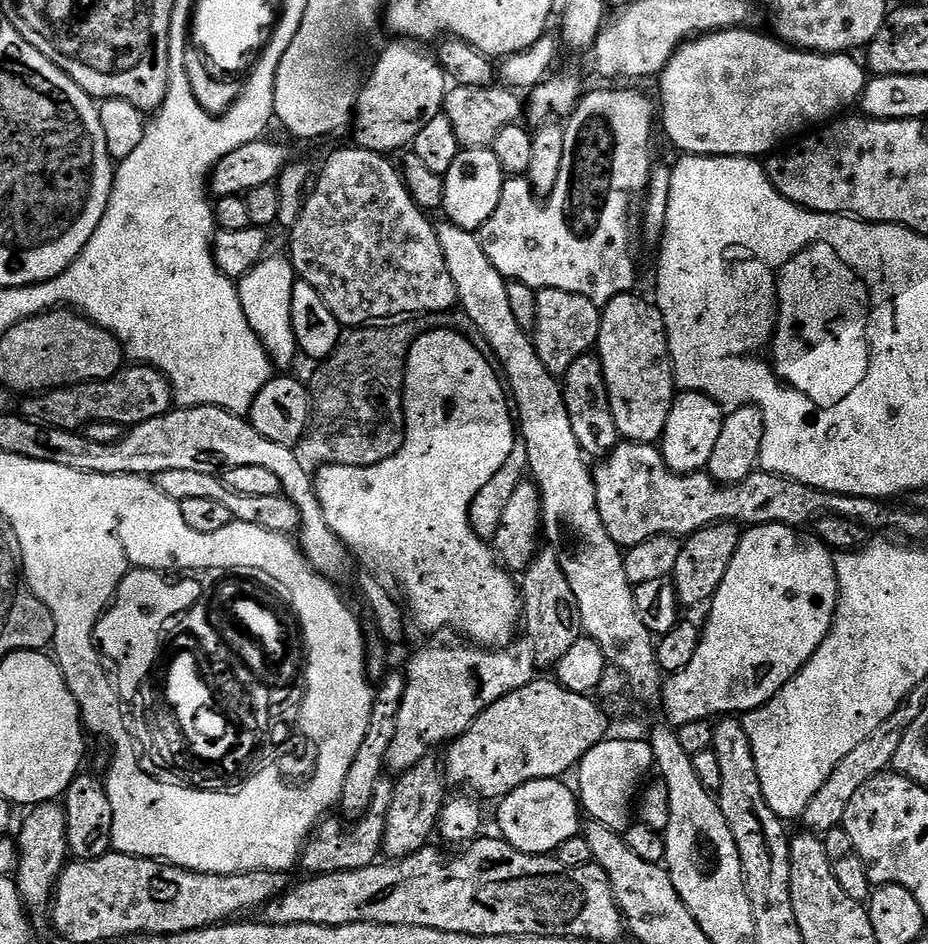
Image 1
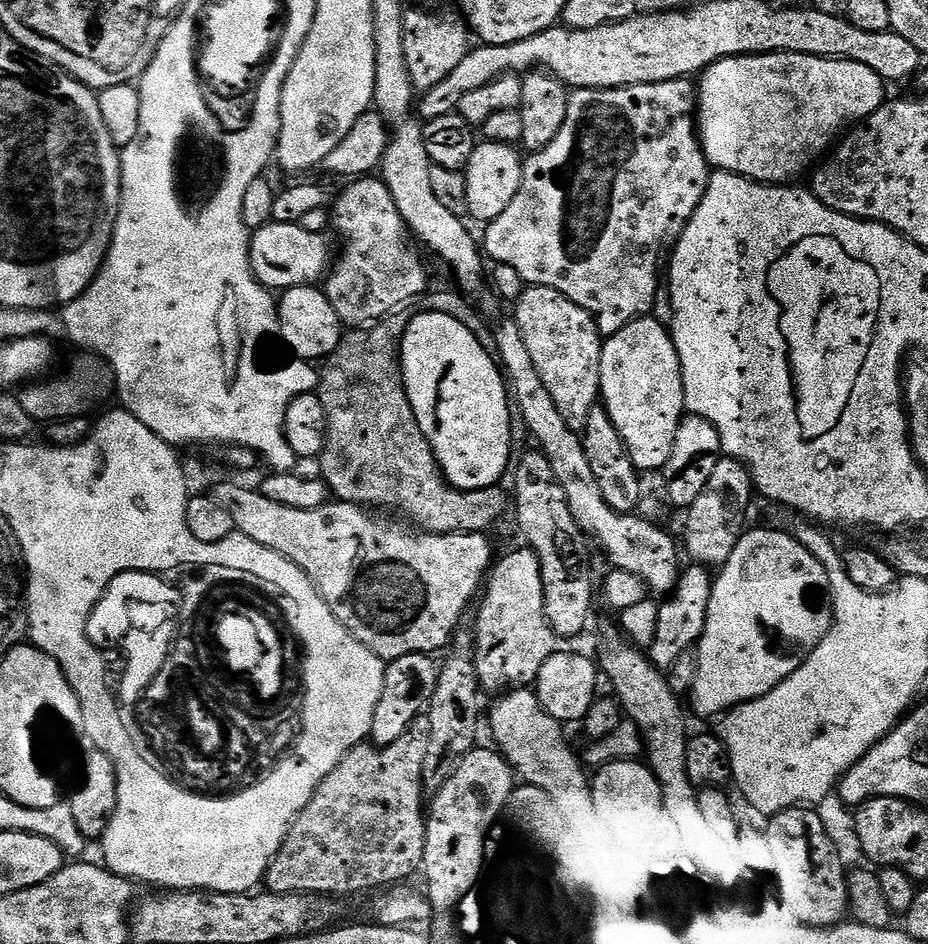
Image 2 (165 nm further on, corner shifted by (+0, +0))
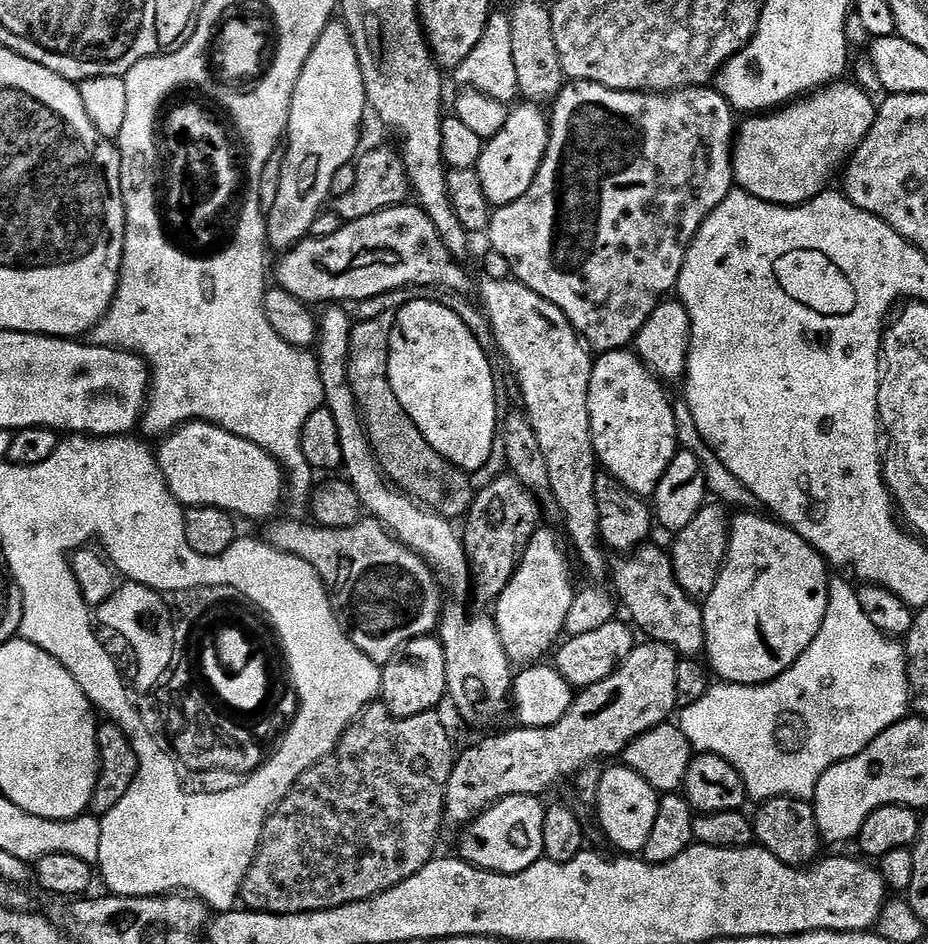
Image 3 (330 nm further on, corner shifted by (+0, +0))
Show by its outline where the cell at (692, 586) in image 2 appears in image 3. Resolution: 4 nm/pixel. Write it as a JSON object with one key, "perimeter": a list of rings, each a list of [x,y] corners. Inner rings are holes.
{"perimeter":[[[657,642],[637,643],[635,650],[622,662],[620,669],[610,678],[594,686],[583,689],[573,699],[570,710],[554,726],[545,728],[525,728],[515,726],[509,732],[500,732],[497,736],[488,736],[477,742],[473,748],[459,753],[456,765],[450,774],[444,799],[444,823],[450,829],[463,829],[472,823],[484,809],[505,796],[535,796],[552,788],[563,776],[575,777],[587,764],[603,761],[603,756],[619,757],[627,744],[634,738],[648,732],[651,728],[665,723],[668,716],[677,711],[678,697],[676,680],[672,676],[672,667],[678,663],[678,653],[666,644]]]}

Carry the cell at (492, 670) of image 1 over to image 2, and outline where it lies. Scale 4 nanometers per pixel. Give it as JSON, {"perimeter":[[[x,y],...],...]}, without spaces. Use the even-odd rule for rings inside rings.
{"perimeter":[[[519,547],[495,561],[478,600],[480,609],[476,612],[476,678],[481,689],[488,691],[489,688],[492,692],[497,691],[496,693],[513,686],[531,685],[538,670],[546,666],[546,658],[550,658],[558,650],[557,634],[546,618],[542,566],[531,548]]]}

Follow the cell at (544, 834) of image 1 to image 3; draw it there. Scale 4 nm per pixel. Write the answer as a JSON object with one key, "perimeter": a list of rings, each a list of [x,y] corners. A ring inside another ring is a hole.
{"perimeter":[[[505,796],[484,809],[471,824],[463,829],[459,859],[487,872],[518,874],[540,861],[542,846],[542,822],[545,805],[535,796]]]}

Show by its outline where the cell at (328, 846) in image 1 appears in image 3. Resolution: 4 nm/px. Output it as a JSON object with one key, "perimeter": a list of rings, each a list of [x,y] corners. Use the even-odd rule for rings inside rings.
{"perimeter":[[[373,702],[352,721],[351,726],[346,729],[343,736],[340,737],[336,748],[326,758],[322,758],[310,770],[306,770],[306,774],[302,774],[302,778],[298,778],[298,782],[294,782],[294,786],[290,790],[290,794],[286,794],[286,798],[282,798],[282,802],[268,816],[268,821],[264,823],[262,830],[262,838],[260,845],[256,851],[254,862],[250,866],[250,870],[246,874],[246,878],[240,884],[240,900],[243,907],[250,912],[269,912],[270,914],[298,914],[299,912],[317,912],[318,910],[326,910],[327,908],[337,908],[338,906],[346,906],[350,902],[362,902],[366,898],[374,898],[378,894],[382,894],[386,890],[390,890],[394,886],[398,886],[398,882],[406,882],[406,878],[410,878],[410,874],[418,874],[418,870],[422,870],[422,866],[426,866],[437,855],[436,843],[440,840],[440,828],[445,827],[444,823],[444,799],[446,798],[446,786],[450,782],[450,774],[456,765],[458,748],[452,745],[452,736],[448,733],[448,728],[444,725],[444,720],[440,717],[439,711],[433,710],[423,712],[422,714],[414,714],[410,718],[402,718],[395,716],[391,710],[386,707],[383,702]]]}

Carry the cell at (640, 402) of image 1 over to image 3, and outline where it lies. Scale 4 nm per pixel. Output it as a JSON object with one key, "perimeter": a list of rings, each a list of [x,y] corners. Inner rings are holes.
{"perimeter":[[[632,350],[601,352],[595,357],[590,374],[588,409],[590,430],[599,467],[622,486],[629,488],[635,496],[651,497],[655,493],[666,466],[676,457],[676,412],[664,393],[665,385],[654,375],[651,368]]]}

